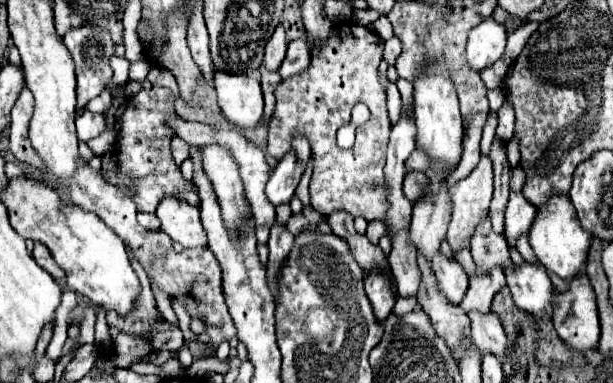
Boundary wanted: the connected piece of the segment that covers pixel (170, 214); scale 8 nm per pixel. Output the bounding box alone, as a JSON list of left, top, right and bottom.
[156,196,206,248]

